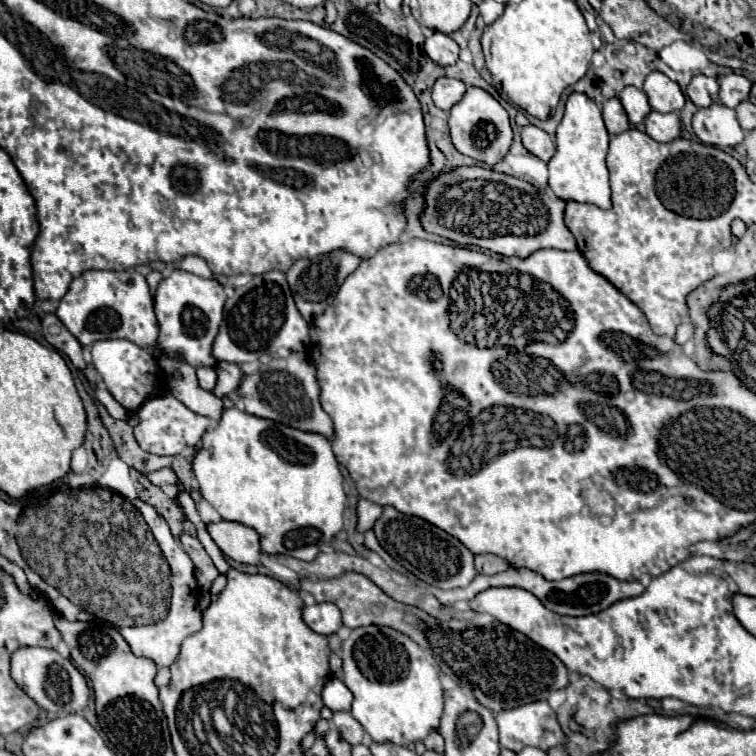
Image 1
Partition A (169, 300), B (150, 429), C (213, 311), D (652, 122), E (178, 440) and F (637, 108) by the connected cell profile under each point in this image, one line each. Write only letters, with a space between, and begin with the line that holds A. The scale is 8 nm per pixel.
A C
B E
D
F

